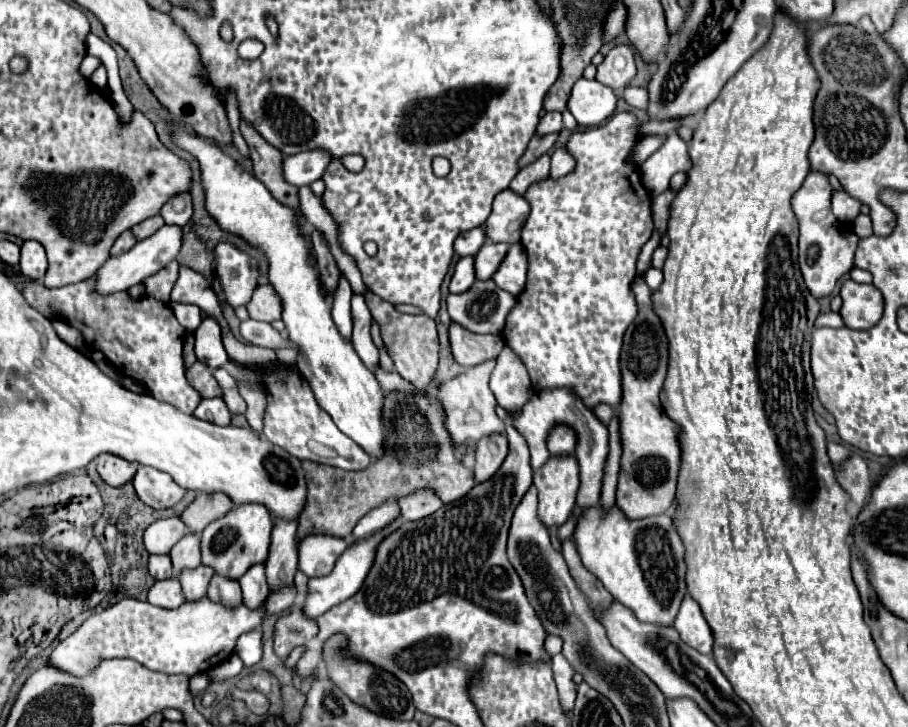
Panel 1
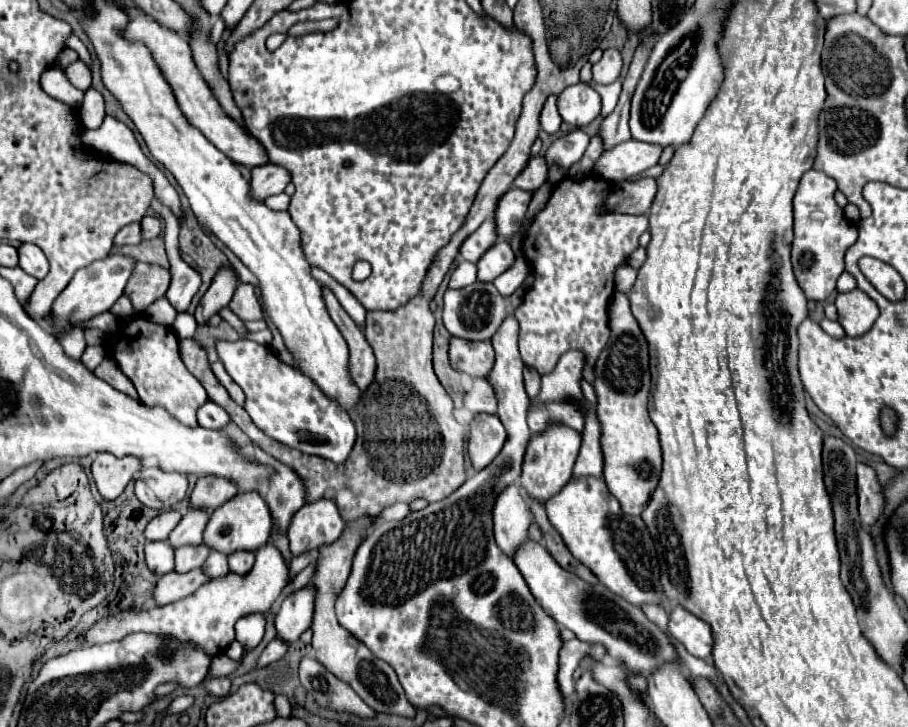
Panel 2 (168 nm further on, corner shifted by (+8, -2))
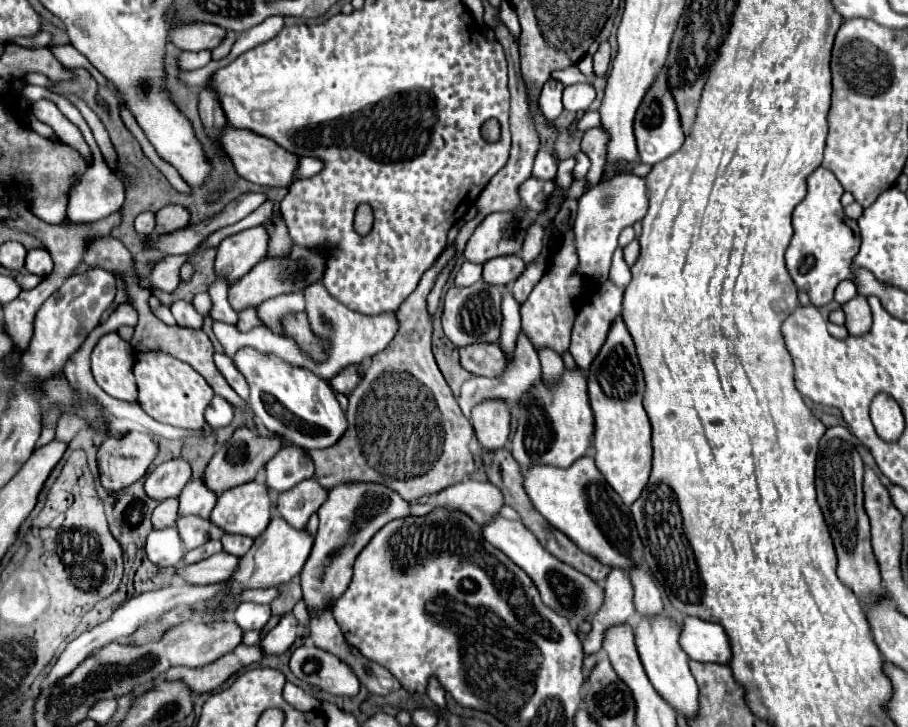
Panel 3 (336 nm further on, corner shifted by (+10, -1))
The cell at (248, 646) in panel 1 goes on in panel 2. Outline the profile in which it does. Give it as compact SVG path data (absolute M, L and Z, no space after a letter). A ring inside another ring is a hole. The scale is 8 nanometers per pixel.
M260 612L242 616L236 624L236 640L240 640L246 650L252 650L260 644L264 636L264 626L266 626L266 616Z

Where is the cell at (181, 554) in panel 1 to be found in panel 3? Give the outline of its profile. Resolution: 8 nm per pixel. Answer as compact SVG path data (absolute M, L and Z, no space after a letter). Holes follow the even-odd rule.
M196 479L196 481L190 481L182 489L178 501L180 501L178 517L200 515L202 519L208 519L210 517L210 511L214 509L216 495L210 489L206 489L206 485L202 483L202 479Z

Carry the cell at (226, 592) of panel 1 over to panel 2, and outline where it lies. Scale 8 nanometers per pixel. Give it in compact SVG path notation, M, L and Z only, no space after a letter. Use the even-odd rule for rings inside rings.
M212 550L210 556L206 558L202 570L210 576L210 578L218 578L218 576L224 576L230 568L228 568L228 560L226 560L226 554L218 552L218 550Z

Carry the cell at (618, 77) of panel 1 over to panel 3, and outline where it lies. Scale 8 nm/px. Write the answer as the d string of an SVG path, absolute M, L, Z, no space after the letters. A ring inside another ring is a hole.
M608 41L606 43L602 43L600 45L600 49L596 51L596 55L594 55L594 75L596 77L604 77L606 73L608 73L608 67L610 67L610 45L608 45Z

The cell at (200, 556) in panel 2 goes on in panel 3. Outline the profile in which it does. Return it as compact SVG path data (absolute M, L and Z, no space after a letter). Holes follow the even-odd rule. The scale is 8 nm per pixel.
M182 517L182 519L178 519L176 529L180 533L180 539L182 539L186 551L192 551L192 549L204 545L206 541L222 539L222 535L224 535L216 525L212 525L208 519L200 519L200 517Z

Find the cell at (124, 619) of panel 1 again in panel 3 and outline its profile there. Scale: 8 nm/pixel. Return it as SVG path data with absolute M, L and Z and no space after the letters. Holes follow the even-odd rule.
M274 517L270 521L270 525L266 527L266 531L258 539L254 539L254 545L248 551L248 555L244 555L240 559L238 569L226 581L226 589L222 589L212 599L196 605L198 621L202 621L202 623L224 621L232 613L232 609L224 607L226 597L240 595L244 589L268 589L268 587L280 587L280 585L288 583L292 577L296 577L302 571L302 567L310 555L310 549L312 549L312 537L306 533L306 529L302 529L302 531L292 529L282 517Z

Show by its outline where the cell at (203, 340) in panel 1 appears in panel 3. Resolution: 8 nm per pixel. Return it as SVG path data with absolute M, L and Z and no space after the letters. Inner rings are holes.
M260 225L226 237L216 249L216 277L226 279L228 285L236 279L242 279L252 269L252 265L264 259L266 247L268 235Z

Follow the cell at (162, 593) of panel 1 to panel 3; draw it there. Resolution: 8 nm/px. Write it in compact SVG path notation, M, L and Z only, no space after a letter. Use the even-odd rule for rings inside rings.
M218 553L212 555L200 563L194 565L184 565L176 567L176 575L188 583L188 585L212 585L212 583L222 583L230 577L230 573L238 565L238 557L228 555L228 553Z

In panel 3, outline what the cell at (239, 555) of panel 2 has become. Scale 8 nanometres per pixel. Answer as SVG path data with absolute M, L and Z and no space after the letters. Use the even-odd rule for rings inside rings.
M224 535L222 537L222 545L224 545L224 551L230 553L230 555L236 555L236 557L244 557L248 553L248 549L252 547L252 539L250 537L242 537L242 535Z

